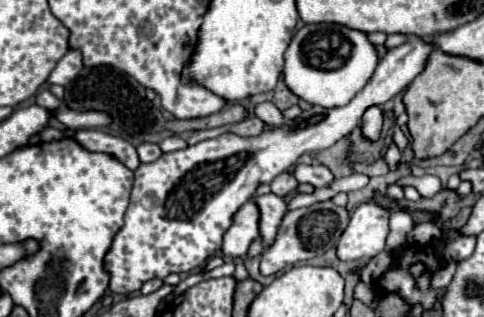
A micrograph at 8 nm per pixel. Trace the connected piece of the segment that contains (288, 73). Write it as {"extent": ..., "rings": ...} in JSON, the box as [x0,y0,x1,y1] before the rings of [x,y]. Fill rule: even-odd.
{"extent":[284,23,378,107],"rings":[[[318,23],[318,25],[304,25],[298,29],[298,33],[292,37],[290,47],[286,51],[286,65],[284,65],[284,81],[292,93],[296,93],[300,99],[320,105],[320,107],[340,107],[346,105],[372,77],[376,69],[378,57],[374,45],[368,43],[366,33],[352,31],[344,25],[336,23]],[[334,53],[334,57],[330,55]],[[340,53],[348,53],[348,57],[342,57]],[[336,63],[338,67],[326,69],[326,67],[314,67],[314,65],[326,65]]]}

